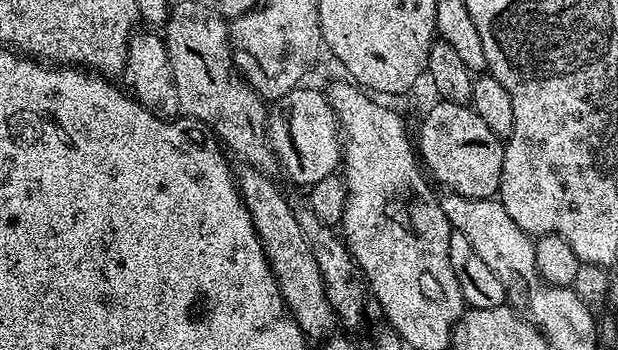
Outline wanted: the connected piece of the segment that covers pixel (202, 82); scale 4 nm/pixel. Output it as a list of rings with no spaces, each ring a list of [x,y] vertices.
[[[172,16],[169,17],[166,27],[166,43],[181,115],[207,127],[229,151],[232,149],[241,158],[239,161],[243,165],[252,166],[269,176],[275,175],[278,170],[276,153],[273,152],[272,146],[268,142],[270,110],[265,99],[261,98],[240,77],[240,71],[237,70],[236,63],[232,60],[229,23],[219,16],[213,16],[213,18],[176,18],[176,16]]]

